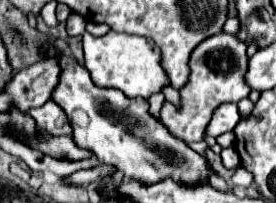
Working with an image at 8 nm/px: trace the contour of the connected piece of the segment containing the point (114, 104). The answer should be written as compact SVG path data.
M62 55L60 57L60 65L62 65L62 73L60 73L60 81L52 93L52 99L58 101L58 105L64 109L64 113L70 119L70 125L74 129L72 137L74 143L82 149L88 149L94 153L94 157L100 163L112 165L116 167L116 171L122 173L124 179L132 179L138 183L158 183L160 179L174 179L180 185L206 185L208 177L212 173L206 157L202 157L200 153L192 151L182 139L174 137L160 119L156 119L154 115L150 115L148 111L148 101L142 97L126 97L122 95L122 91L118 89L102 89L96 87L94 81L90 79L90 73L86 71L86 67L78 65L72 57Z

